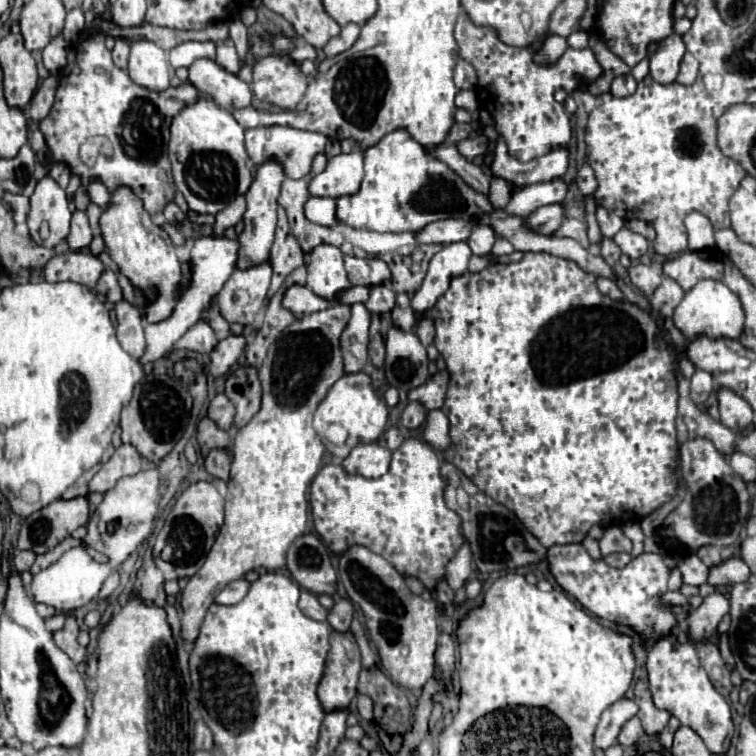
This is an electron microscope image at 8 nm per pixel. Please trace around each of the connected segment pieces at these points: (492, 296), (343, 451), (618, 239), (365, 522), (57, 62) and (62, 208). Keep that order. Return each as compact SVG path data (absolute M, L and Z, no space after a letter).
M526 252L518 262L490 264L478 274L468 272L460 278L452 278L448 294L444 294L424 316L430 316L436 324L436 348L446 360L452 382L448 384L444 402L444 414L450 420L452 442L442 452L444 460L462 470L462 474L482 488L482 492L486 492L492 500L508 506L508 510L512 510L544 546L550 548L556 544L582 542L594 524L622 526L628 520L642 520L674 496L680 478L680 474L674 472L678 466L674 420L678 406L676 370L680 352L674 344L666 344L666 336L660 332L660 326L646 310L626 300L612 300L600 294L596 288L596 276L582 270L574 260L552 256L548 252Z
M354 372L354 374L344 374L326 394L326 398L322 400L322 404L318 406L316 414L314 414L314 430L318 434L324 434L324 430L330 424L340 424L348 430L348 440L344 446L336 446L332 442L328 442L322 436L324 446L338 458L346 458L348 452L362 442L376 442L380 438L380 434L385 431L386 422L388 422L388 408L386 402L382 402L374 388L372 388L372 378L366 372Z
M622 228L622 230L614 236L614 242L620 246L622 254L630 256L632 260L638 260L638 258L644 256L646 250L648 250L648 240L646 240L644 236L640 236L640 234L628 230L628 228Z
M416 438L404 440L404 444L392 454L390 462L390 482L396 486L396 476L398 476L398 486L392 488L392 494L380 496L380 478L364 478L364 476L352 476L346 474L342 466L328 464L324 466L316 478L312 480L310 486L310 504L312 504L312 516L314 516L314 526L318 534L328 542L330 550L334 554L344 552L352 544L362 544L368 546L372 552L382 554L400 570L400 574L416 576L424 582L428 590L434 590L436 582L444 576L444 562L456 554L456 550L462 546L460 538L460 518L456 512L448 510L444 504L444 482L440 478L440 460L436 452L432 450L430 444L420 442Z
M56 36L50 40L50 44L42 50L44 56L44 66L50 70L52 76L56 76L64 66L66 66L66 56L68 56L68 42L64 36Z
M44 176L38 182L36 192L30 196L30 206L32 208L28 212L28 226L30 226L30 236L36 244L40 244L38 228L42 222L48 222L50 226L50 236L42 240L44 248L54 248L68 236L72 218L72 212L68 208L68 198L66 192L50 176Z

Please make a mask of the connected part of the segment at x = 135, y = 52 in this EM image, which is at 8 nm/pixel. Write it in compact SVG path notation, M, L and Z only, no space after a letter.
M136 40L130 44L130 78L148 90L166 90L170 86L168 52L150 40Z

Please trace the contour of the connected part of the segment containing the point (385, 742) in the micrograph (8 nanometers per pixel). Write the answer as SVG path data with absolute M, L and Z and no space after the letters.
M380 668L362 670L358 692L366 694L374 702L372 726L382 746L396 754L402 742L402 734L410 728L410 702L402 688L398 688Z

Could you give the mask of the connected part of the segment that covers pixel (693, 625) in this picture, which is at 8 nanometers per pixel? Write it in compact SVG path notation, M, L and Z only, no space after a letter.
M712 592L710 596L704 598L704 602L690 612L688 616L688 626L690 626L690 636L692 640L706 640L716 632L718 622L728 614L730 602L724 594Z

